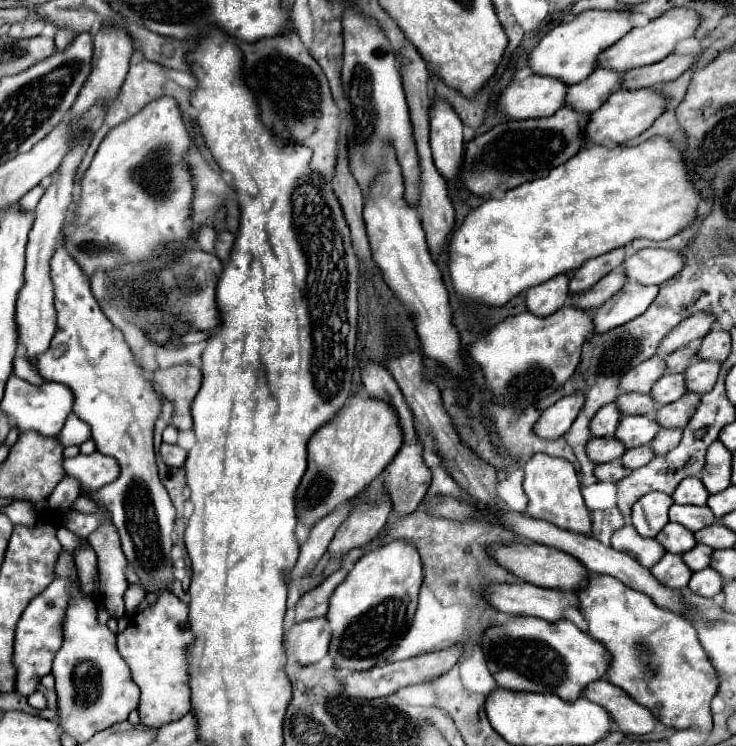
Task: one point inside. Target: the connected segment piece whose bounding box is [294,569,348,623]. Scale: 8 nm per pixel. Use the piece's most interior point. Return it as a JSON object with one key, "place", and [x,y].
{"place":[314,604]}

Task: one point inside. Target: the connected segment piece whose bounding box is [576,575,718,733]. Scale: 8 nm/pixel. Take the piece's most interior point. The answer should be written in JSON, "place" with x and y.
{"place":[655,656]}

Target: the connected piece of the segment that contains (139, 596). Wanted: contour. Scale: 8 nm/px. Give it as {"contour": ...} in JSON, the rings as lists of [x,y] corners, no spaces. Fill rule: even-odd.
{"contour":[[[130,585],[124,593],[124,603],[126,603],[126,611],[128,613],[134,613],[138,609],[138,605],[144,601],[146,597],[146,591],[142,587],[136,587],[136,585]]]}

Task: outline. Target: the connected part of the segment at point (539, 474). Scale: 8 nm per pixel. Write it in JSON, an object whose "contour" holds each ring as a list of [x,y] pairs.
{"contour":[[[536,453],[530,457],[524,465],[524,493],[528,495],[528,507],[524,511],[528,517],[550,521],[552,525],[558,525],[566,531],[590,535],[590,511],[586,509],[580,495],[580,481],[570,461],[558,457],[552,459],[546,453]]]}

